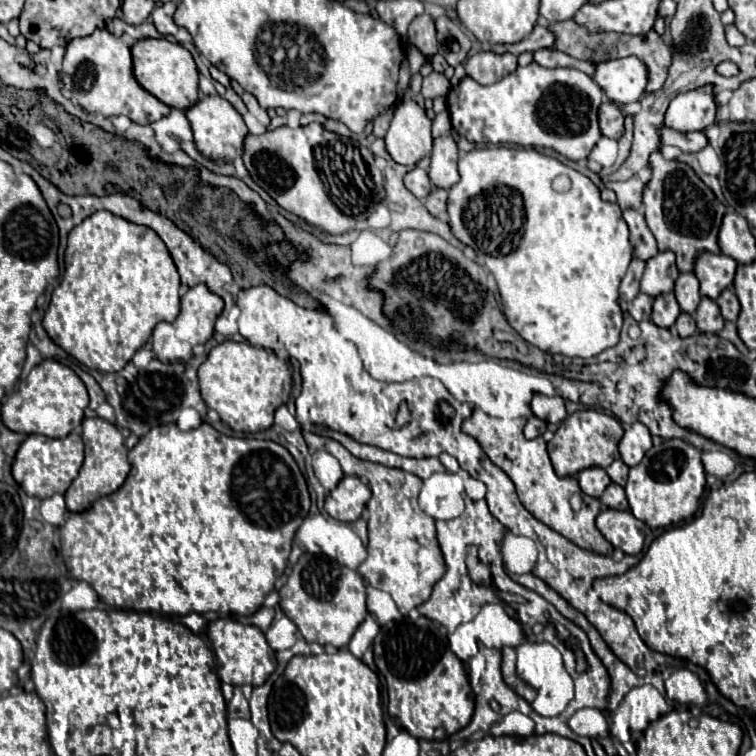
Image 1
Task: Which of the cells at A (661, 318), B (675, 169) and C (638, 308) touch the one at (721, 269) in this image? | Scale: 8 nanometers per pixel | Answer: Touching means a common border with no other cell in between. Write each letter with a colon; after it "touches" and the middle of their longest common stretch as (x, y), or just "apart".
A: apart
B: touches (700, 253)
C: apart

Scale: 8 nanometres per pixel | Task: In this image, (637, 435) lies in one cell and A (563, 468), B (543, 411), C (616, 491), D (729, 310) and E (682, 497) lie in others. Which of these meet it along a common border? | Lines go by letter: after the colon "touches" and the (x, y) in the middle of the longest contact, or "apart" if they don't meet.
A: touches (619, 441)
B: apart
C: apart
D: apart
E: touches (641, 459)

